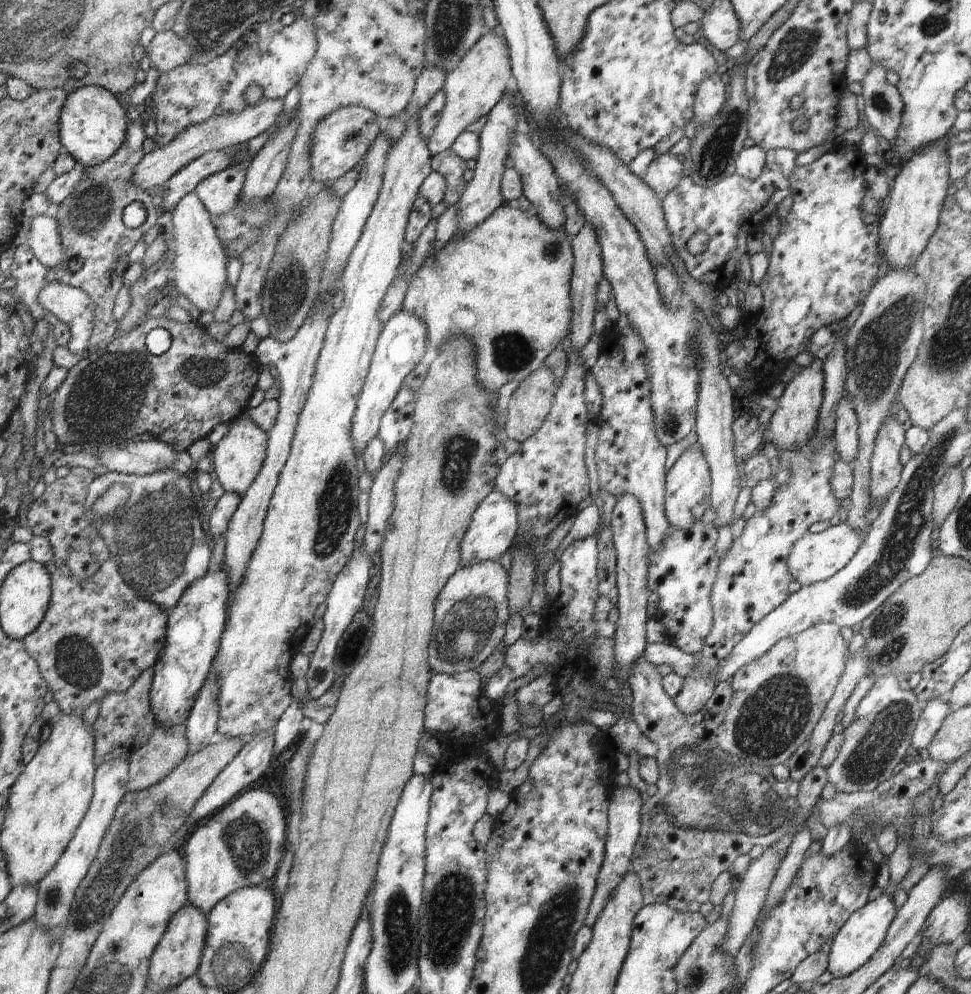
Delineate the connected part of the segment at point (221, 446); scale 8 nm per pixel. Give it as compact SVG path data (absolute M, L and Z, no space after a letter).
M242 412L235 420L228 423L228 432L216 444L210 452L211 462L215 464L216 478L225 492L238 494L241 498L250 488L254 478L262 469L268 445L267 433L246 414Z

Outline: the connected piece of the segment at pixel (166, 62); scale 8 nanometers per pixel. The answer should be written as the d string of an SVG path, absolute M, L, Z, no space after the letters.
M171 31L157 33L145 49L152 61L151 66L156 66L161 74L180 68L192 60L190 44Z

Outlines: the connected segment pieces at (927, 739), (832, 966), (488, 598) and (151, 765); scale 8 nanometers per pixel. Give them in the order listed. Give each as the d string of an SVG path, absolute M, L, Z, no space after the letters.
M944 697L934 698L922 708L911 739L912 752L917 753L928 748L928 744L932 742L934 734L938 732L948 714L951 714L950 704Z
M882 893L878 898L868 902L861 910L858 910L840 928L834 938L832 951L827 961L827 970L832 973L834 978L842 978L853 974L876 954L876 950L884 943L888 928L897 916L897 912L893 898Z
M486 560L460 568L446 582L434 606L434 629L428 646L432 674L476 670L494 652L504 639L510 616L508 580L509 573L499 561Z
M156 723L150 738L148 738L148 744L138 748L129 758L130 776L128 776L127 790L129 792L140 792L158 784L160 780L164 780L178 764L186 759L188 753L189 746L188 740L186 740L186 726L184 726L184 723L168 726L168 728Z

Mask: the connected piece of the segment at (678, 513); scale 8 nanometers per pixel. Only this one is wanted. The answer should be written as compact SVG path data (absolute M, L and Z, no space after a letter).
M688 446L680 458L676 460L670 472L666 474L665 487L665 512L669 524L676 526L678 530L690 528L690 524L698 522L706 510L711 506L711 477L710 468L703 451Z

